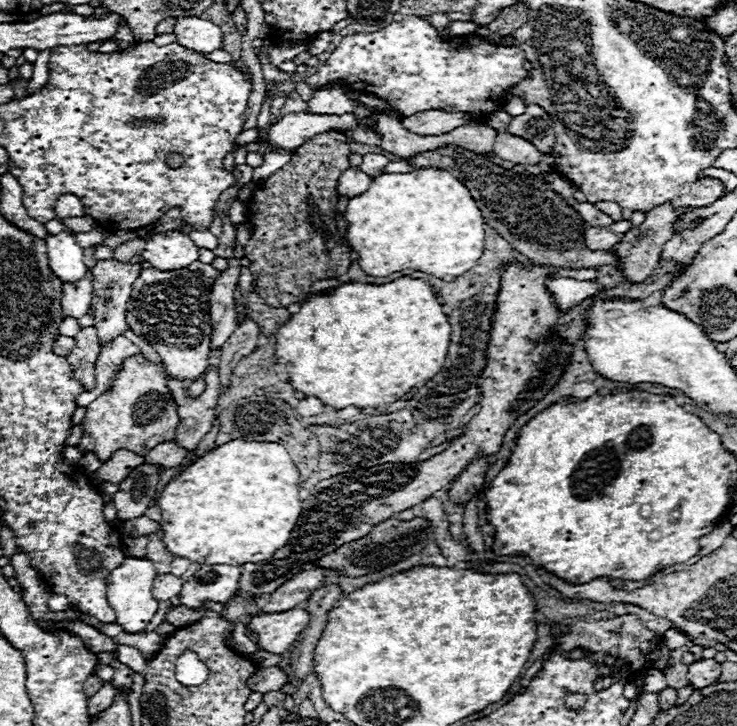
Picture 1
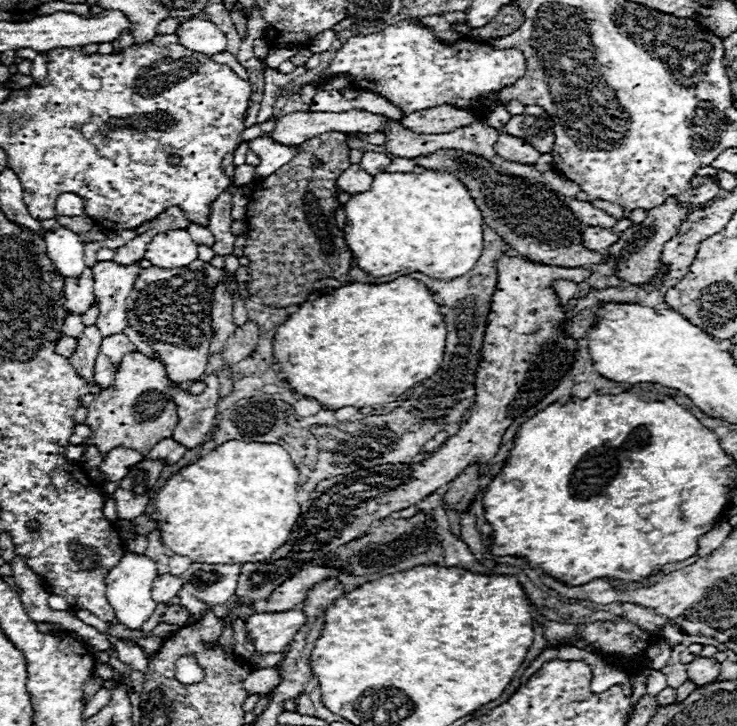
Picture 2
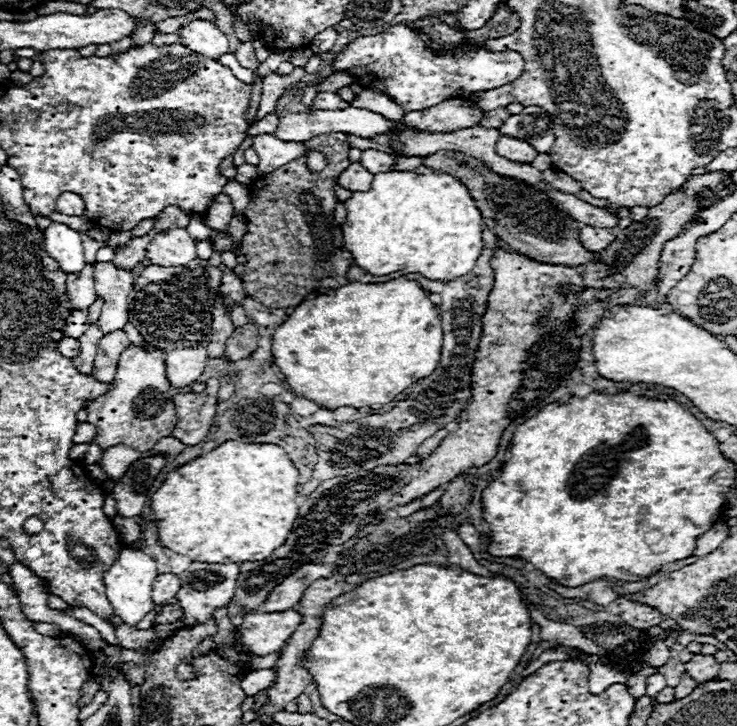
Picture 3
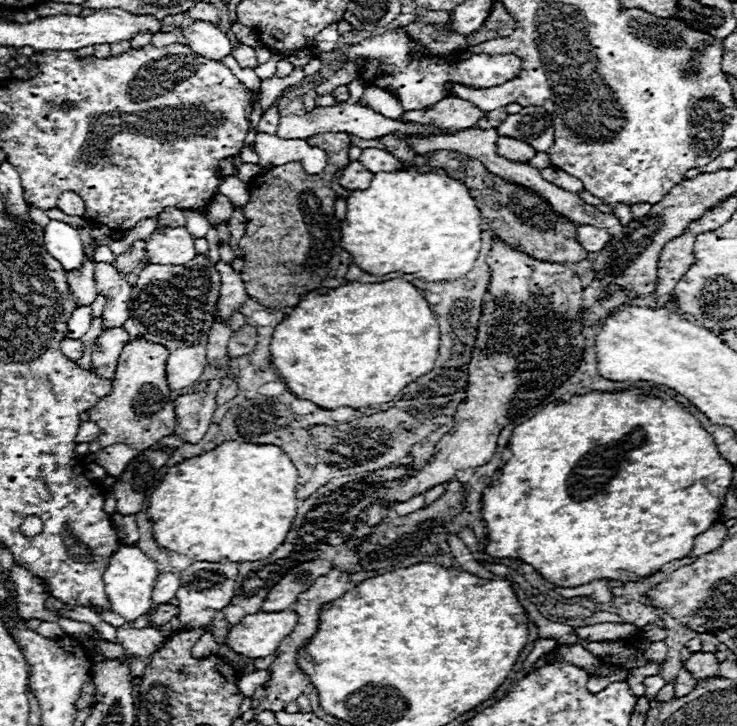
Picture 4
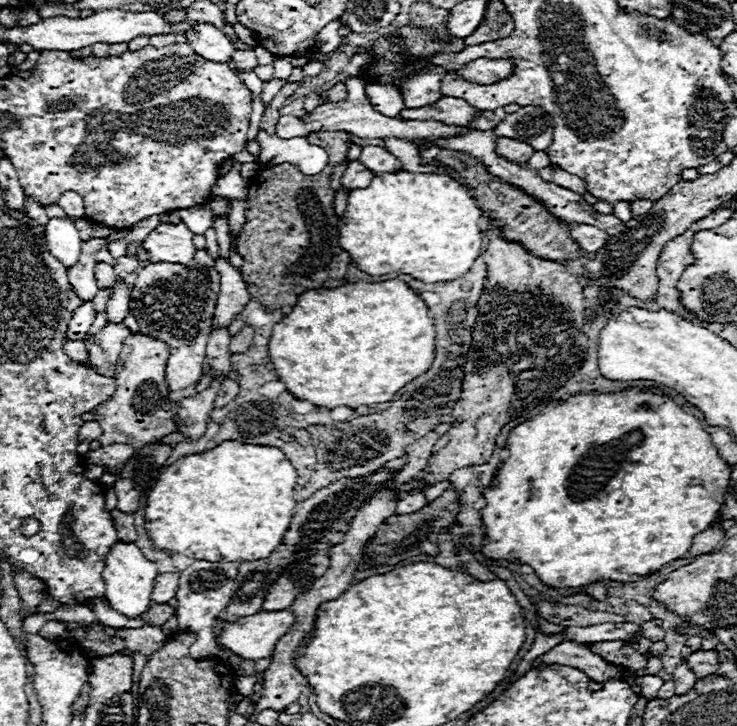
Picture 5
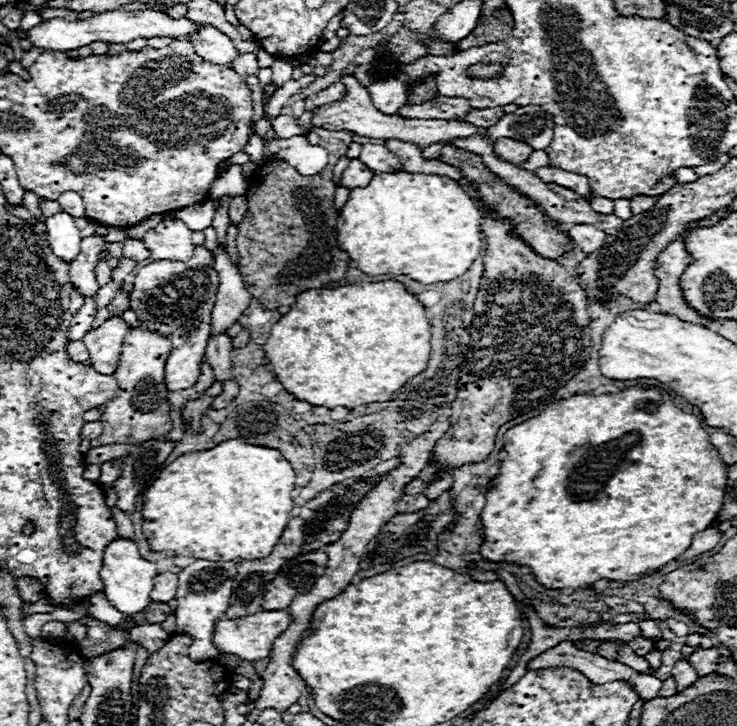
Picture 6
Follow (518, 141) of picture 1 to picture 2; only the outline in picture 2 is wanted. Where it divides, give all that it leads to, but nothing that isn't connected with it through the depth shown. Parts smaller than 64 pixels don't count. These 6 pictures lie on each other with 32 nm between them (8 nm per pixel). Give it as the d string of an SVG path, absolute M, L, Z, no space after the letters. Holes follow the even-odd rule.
M500 134L498 136L498 140L494 144L494 150L504 160L514 160L518 164L534 164L536 158L540 156L540 152L532 144L528 144L522 138L508 136L508 134Z

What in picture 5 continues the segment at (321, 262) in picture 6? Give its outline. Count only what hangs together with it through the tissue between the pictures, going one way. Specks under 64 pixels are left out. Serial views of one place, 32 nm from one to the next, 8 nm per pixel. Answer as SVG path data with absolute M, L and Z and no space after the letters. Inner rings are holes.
M312 132L308 136L310 144L322 146L330 156L328 168L324 168L316 176L304 176L292 164L268 164L268 166L260 166L258 172L248 180L250 188L246 200L248 202L246 222L242 224L242 232L236 238L236 248L244 260L244 264L240 266L240 274L246 284L246 290L256 302L266 306L268 310L294 306L302 292L322 288L322 284L330 278L342 280L346 276L352 258L338 244L338 216L334 212L334 190L330 178L334 166L346 160L350 138L352 134L346 132Z

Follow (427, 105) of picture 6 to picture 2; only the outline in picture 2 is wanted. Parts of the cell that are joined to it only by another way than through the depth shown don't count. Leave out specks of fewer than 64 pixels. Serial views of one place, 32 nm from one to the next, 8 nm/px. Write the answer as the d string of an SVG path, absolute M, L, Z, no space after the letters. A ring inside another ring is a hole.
M440 104L436 108L412 112L404 116L400 124L418 134L434 134L434 132L452 132L454 128L462 128L478 120L480 120L480 112L462 110L456 108L454 104Z

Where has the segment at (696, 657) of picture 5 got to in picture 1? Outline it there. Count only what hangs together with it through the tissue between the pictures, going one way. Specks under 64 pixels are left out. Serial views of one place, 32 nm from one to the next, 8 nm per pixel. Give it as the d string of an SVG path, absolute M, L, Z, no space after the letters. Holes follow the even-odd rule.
M702 658L688 666L688 680L696 690L716 684L718 676L720 676L720 664L714 658Z

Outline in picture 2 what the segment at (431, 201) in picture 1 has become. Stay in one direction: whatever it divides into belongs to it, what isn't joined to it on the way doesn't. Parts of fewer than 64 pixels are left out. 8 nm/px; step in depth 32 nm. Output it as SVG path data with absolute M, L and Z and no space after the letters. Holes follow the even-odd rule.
M426 170L426 172L384 172L374 176L374 182L368 192L358 192L346 202L346 220L344 240L350 252L354 254L356 264L372 276L388 276L400 270L422 272L430 278L452 280L458 278L470 268L474 268L478 256L482 254L482 214L474 204L474 198L466 186L452 174Z

